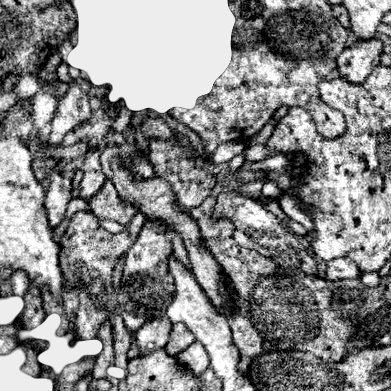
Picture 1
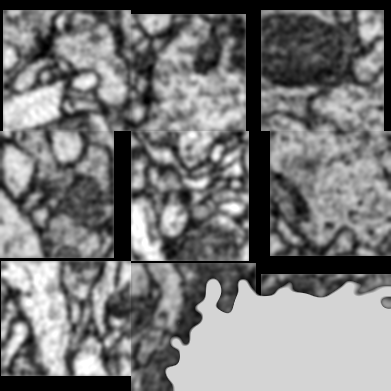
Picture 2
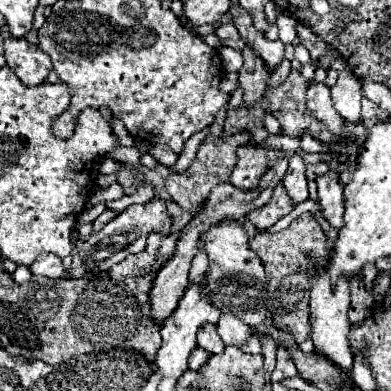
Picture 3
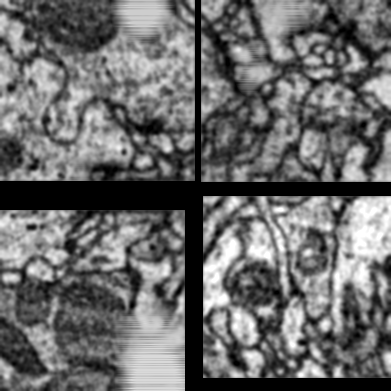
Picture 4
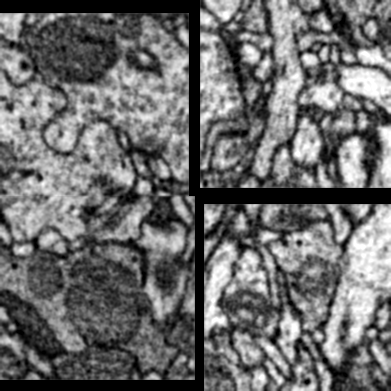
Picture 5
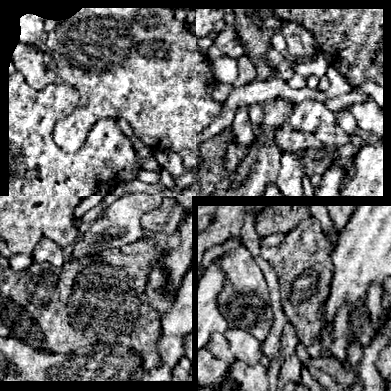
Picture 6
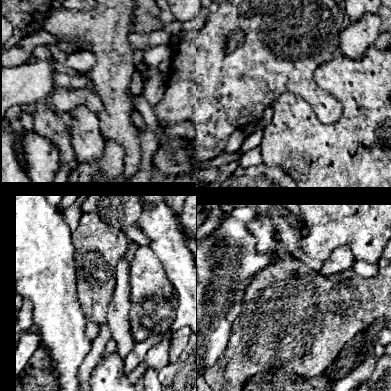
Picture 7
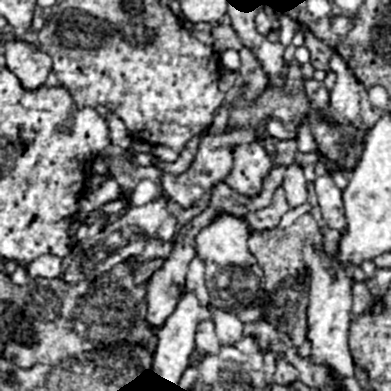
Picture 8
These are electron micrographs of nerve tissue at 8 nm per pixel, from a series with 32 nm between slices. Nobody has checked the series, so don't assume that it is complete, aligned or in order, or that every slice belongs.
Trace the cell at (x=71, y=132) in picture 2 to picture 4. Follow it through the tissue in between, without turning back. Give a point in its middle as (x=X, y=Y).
(x=311, y=152)

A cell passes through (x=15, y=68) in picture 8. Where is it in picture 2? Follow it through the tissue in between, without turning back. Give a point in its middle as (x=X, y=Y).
(x=364, y=67)

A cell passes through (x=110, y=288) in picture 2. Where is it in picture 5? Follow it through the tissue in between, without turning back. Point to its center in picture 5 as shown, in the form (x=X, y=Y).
(x=289, y=334)

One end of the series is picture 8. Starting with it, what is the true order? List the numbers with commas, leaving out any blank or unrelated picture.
8, 3, 1, 6, 4, 5, 7, 2

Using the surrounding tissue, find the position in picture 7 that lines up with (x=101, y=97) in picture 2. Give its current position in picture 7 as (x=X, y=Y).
(x=99, y=76)

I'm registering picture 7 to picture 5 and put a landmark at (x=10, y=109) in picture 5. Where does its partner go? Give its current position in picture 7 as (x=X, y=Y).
(x=371, y=85)

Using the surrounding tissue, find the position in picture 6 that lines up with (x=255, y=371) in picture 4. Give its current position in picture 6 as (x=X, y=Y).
(x=261, y=390)

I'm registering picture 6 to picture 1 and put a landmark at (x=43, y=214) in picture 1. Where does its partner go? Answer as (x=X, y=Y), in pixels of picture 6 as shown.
(x=349, y=220)

